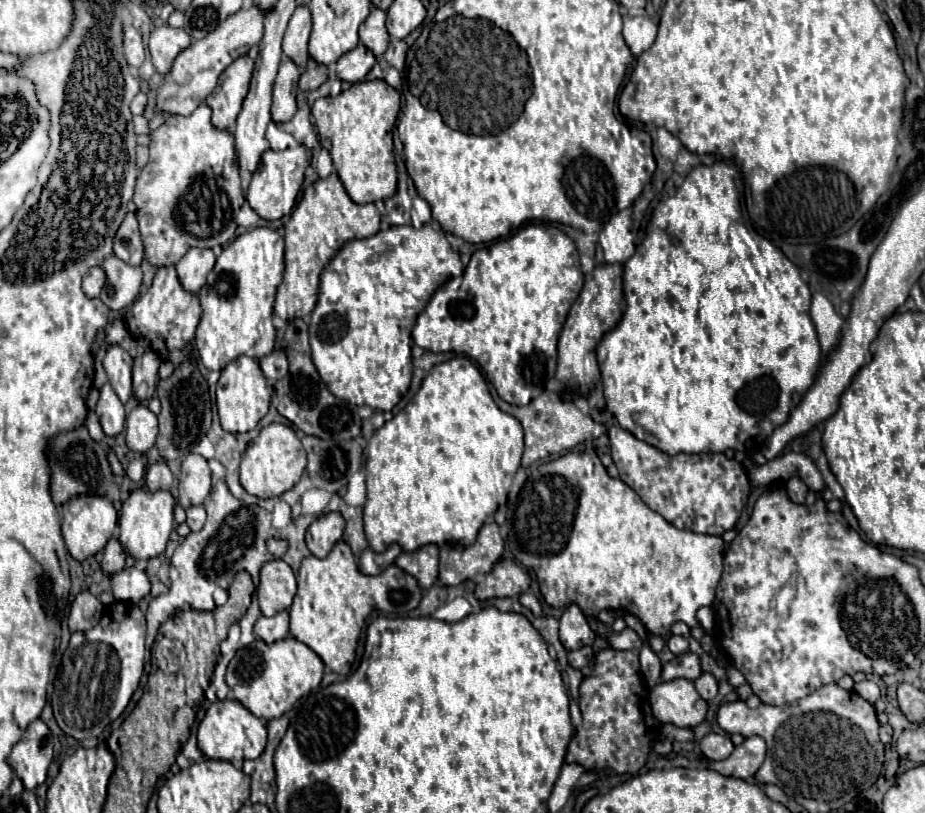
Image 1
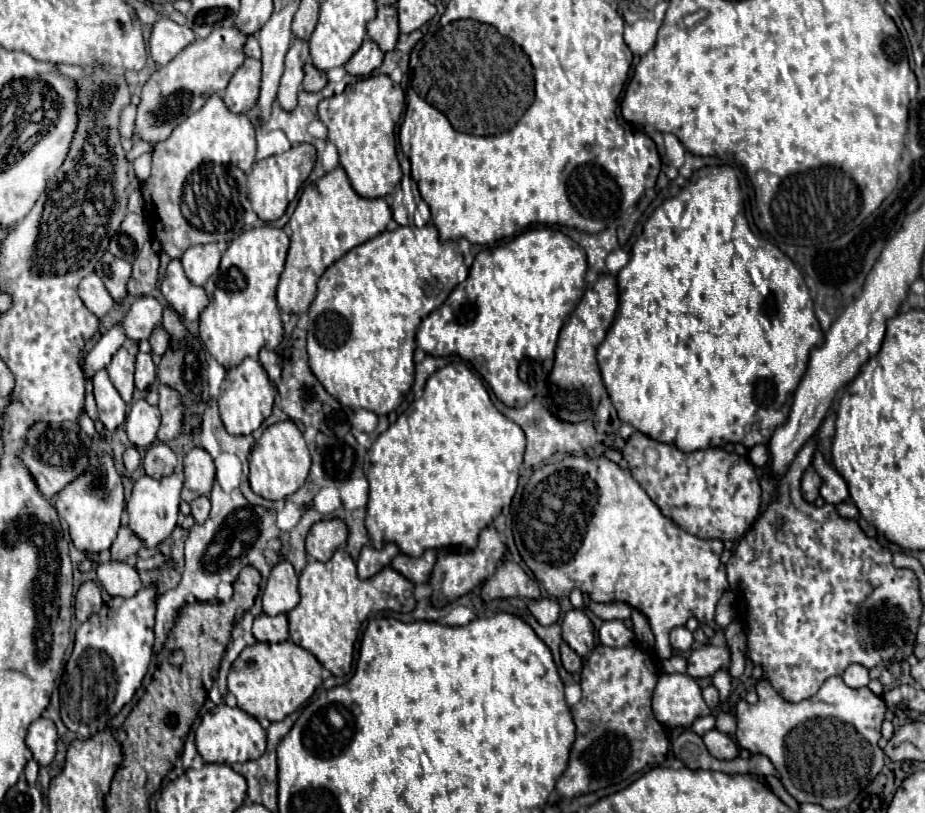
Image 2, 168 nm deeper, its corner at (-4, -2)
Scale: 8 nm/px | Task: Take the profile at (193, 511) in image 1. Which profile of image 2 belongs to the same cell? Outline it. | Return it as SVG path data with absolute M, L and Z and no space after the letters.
M199 496L197 500L191 502L191 514L197 524L203 524L207 520L209 512L211 512L211 502L207 496Z

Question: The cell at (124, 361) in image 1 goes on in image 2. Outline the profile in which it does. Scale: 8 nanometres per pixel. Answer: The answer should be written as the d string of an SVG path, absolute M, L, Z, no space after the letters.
M119 348L111 364L107 366L109 378L125 402L131 402L133 398L133 390L135 390L133 370L135 370L135 356L131 356L125 348Z

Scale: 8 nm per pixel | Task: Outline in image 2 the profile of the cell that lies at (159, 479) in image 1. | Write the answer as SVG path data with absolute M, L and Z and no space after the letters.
M153 444L147 450L147 456L143 458L143 468L149 476L153 476L155 480L173 474L173 468L177 464L175 452L167 446L167 444Z

